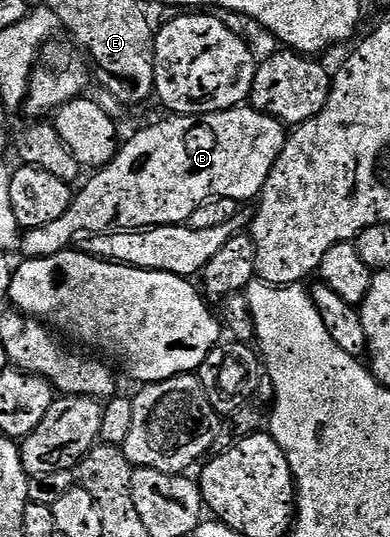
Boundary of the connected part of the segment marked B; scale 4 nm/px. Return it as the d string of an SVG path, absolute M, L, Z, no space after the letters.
M236 107L226 113L205 113L201 117L171 115L166 119L168 121L159 121L133 134L128 141L126 138L114 160L92 172L87 186L72 196L69 211L65 211L61 219L49 223L49 227L26 230L21 237L22 256L27 259L52 257L68 248L74 237L84 235L154 229L156 225L182 225L190 222L193 211L211 197L224 197L240 203L254 197L256 200L289 142L288 126L254 107Z

